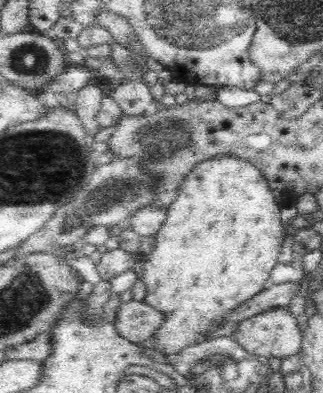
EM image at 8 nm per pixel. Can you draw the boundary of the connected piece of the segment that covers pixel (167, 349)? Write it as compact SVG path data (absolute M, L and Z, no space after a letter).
M218 156L218 158L210 158L199 162L191 170L190 174L187 174L185 180L181 184L178 190L176 200L167 207L166 219L164 224L157 232L155 239L155 246L152 248L152 252L146 257L146 262L143 266L142 280L146 285L146 296L143 299L152 308L159 310L164 314L164 322L156 330L156 334L152 338L156 339L156 350L166 356L171 354L178 354L183 352L188 346L196 345L205 341L210 331L214 331L218 328L218 324L230 316L236 308L240 307L247 300L250 300L256 294L264 290L264 284L266 280L270 278L270 272L277 263L277 258L280 254L281 242L283 241L283 230L285 228L282 225L280 219L280 204L276 202L272 190L270 190L268 181L263 177L263 174L251 163L243 158L237 156Z

